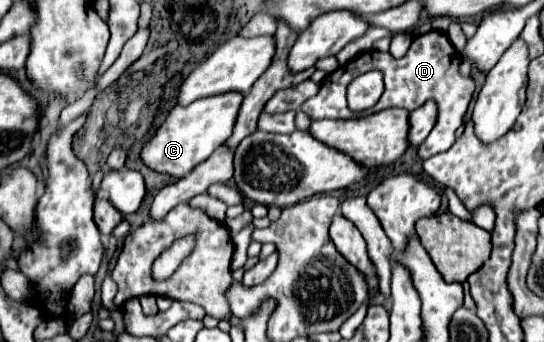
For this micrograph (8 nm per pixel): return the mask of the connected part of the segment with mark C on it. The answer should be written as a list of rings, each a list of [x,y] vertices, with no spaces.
[[[227,92],[211,98],[195,100],[189,106],[175,106],[171,114],[165,118],[165,122],[159,126],[157,134],[143,146],[141,158],[143,162],[163,174],[171,176],[185,176],[195,168],[195,164],[201,164],[211,156],[219,146],[227,142],[227,138],[233,132],[235,116],[239,112],[239,104],[243,102],[241,92]]]

